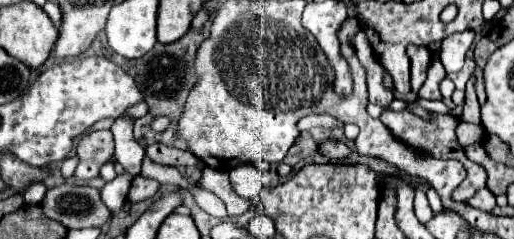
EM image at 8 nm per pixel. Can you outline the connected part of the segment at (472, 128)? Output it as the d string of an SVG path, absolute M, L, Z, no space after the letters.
M459 122L457 128L455 128L455 134L457 134L457 142L461 146L469 146L473 142L483 140L483 126L469 124L469 122Z

